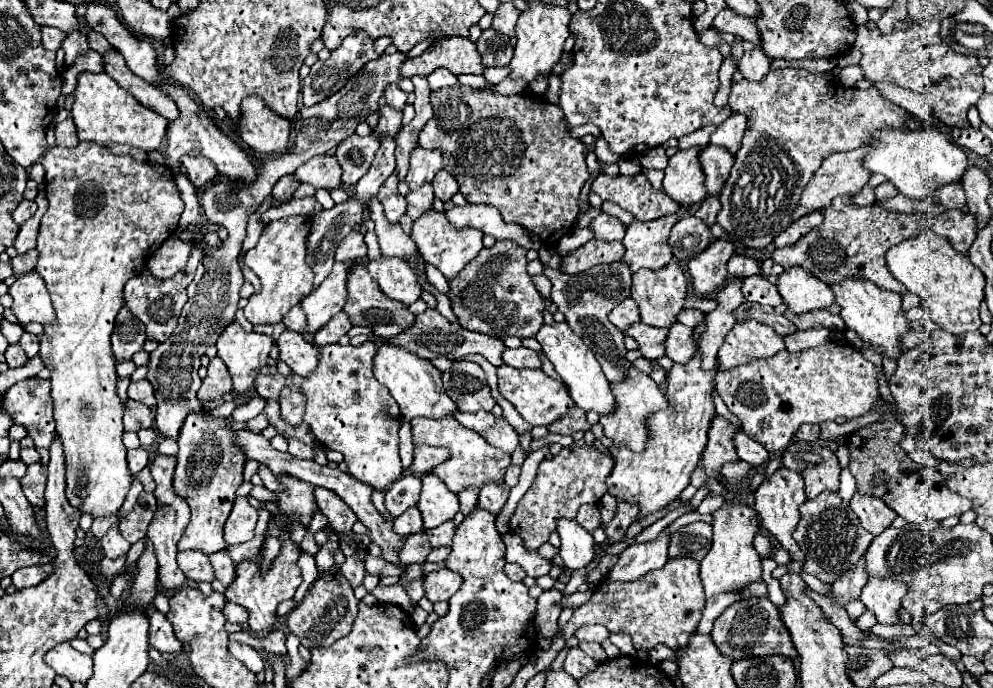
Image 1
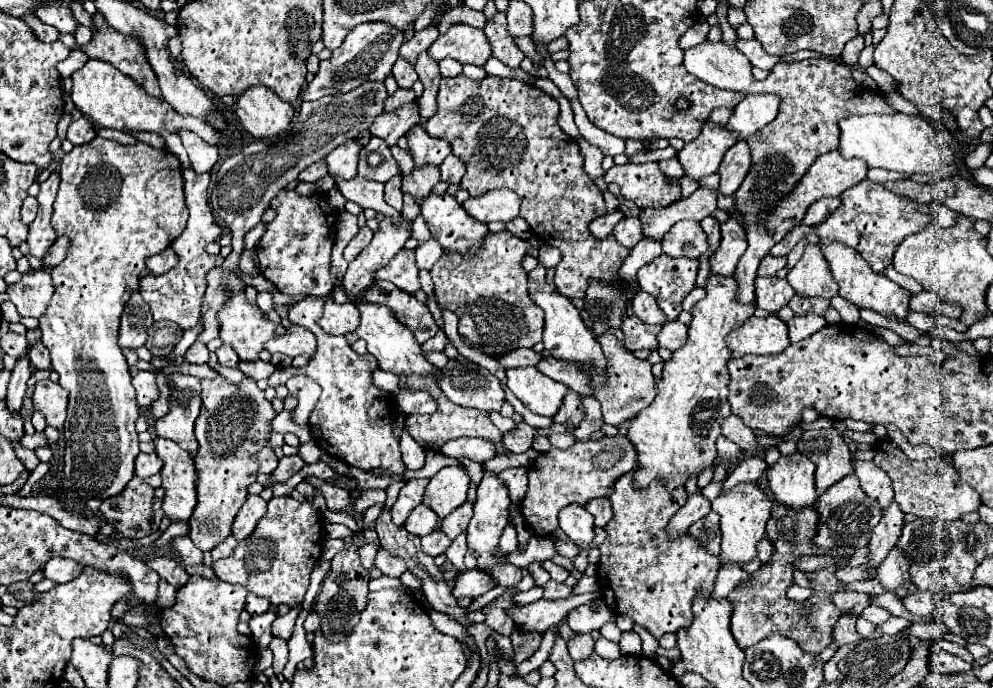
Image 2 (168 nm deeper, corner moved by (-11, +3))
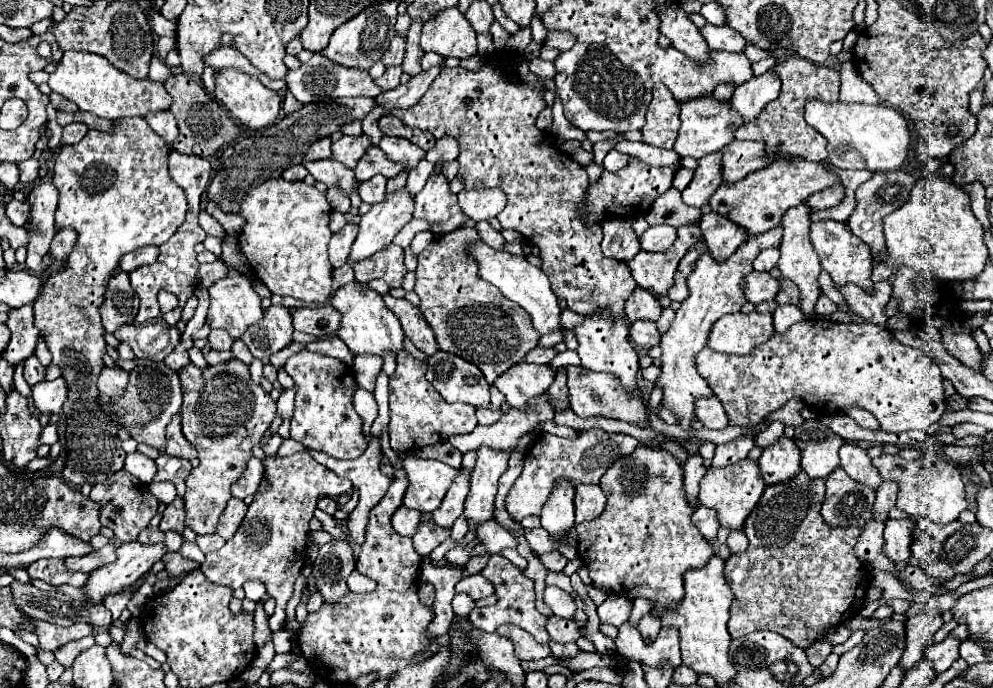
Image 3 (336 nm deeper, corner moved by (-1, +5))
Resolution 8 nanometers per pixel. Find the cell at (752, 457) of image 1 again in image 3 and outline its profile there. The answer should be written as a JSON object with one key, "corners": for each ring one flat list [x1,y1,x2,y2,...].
{"corners":[[717,396,711,398,701,398,695,404,695,414,699,418,699,422,703,422,705,428,713,428,713,430,723,430,729,426,727,422,727,414,719,402]]}

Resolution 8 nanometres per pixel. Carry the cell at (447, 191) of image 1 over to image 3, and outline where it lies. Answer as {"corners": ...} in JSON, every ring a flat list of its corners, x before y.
{"corners":[[443,136,441,140,435,142,433,150,427,152,425,160,429,160,433,166,443,166,443,164,449,164,453,160,457,160,459,156,459,144,455,138,451,136]]}

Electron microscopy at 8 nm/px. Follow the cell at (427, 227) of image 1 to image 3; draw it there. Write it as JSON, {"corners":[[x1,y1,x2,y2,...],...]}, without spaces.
{"corners":[[433,174,425,188,415,196,413,218,423,218,431,224,431,232,441,236,467,222,467,216,457,204,457,196,449,192,449,182,443,174]]}

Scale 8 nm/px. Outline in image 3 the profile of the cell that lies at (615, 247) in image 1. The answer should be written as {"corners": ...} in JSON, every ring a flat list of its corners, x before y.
{"corners":[[489,60,479,72,469,72,465,68,441,68,441,74,433,80,429,90,423,94,417,106,409,110,395,110,393,114,401,118,409,128,419,128,431,132,435,138,453,136,459,142,459,174,457,178,465,184,465,188,501,188,507,194,507,206,497,216,503,228,517,230,531,244,541,250,543,266,541,270,547,274,551,282,551,290,567,302,573,312,591,316,599,314,609,320,625,318,625,300,637,288,637,282,631,276,627,262,617,262,607,258,601,252,601,226,585,222,585,194,589,188,587,170,575,162,567,152,563,152,557,144,557,138,549,132,543,132,535,126,539,112,545,108,545,100,541,96,543,84,527,84,523,80,507,80,497,62]]}

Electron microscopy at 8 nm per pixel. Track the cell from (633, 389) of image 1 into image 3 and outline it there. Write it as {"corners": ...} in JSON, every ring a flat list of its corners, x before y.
{"corners":[[597,314,587,316,587,320,573,328,579,340,579,348,577,354,581,358,581,366,595,370,595,372,611,372,619,378,621,386,629,392,635,394,639,390,637,384,637,372,639,372,639,360,637,360,637,352,633,350,629,338,629,328,625,320,607,320,607,318,599,318]]}

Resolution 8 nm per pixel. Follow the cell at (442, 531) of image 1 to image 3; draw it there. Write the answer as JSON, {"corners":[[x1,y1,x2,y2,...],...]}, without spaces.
{"corners":[[461,470,455,482,451,484,449,492,445,494,441,506,433,512,433,520,437,526,443,528,453,526,453,522,463,514,463,502,467,498,467,492,469,492,469,474]]}

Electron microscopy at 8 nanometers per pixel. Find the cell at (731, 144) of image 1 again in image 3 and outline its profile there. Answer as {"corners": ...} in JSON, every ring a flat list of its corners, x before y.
{"corners":[[765,72,763,76,755,76,753,80,737,86,731,98,731,106,741,114,743,122,753,122,761,110,765,110,765,106,777,98,779,92,781,80,775,74]]}

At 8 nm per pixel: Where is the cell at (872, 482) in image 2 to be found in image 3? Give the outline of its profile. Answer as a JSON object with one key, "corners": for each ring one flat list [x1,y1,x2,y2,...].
{"corners":[[843,444,839,448,839,458,841,458,841,468,857,482,877,490,881,486,881,476,877,468,871,464,871,458,865,454,861,446,855,444]]}

